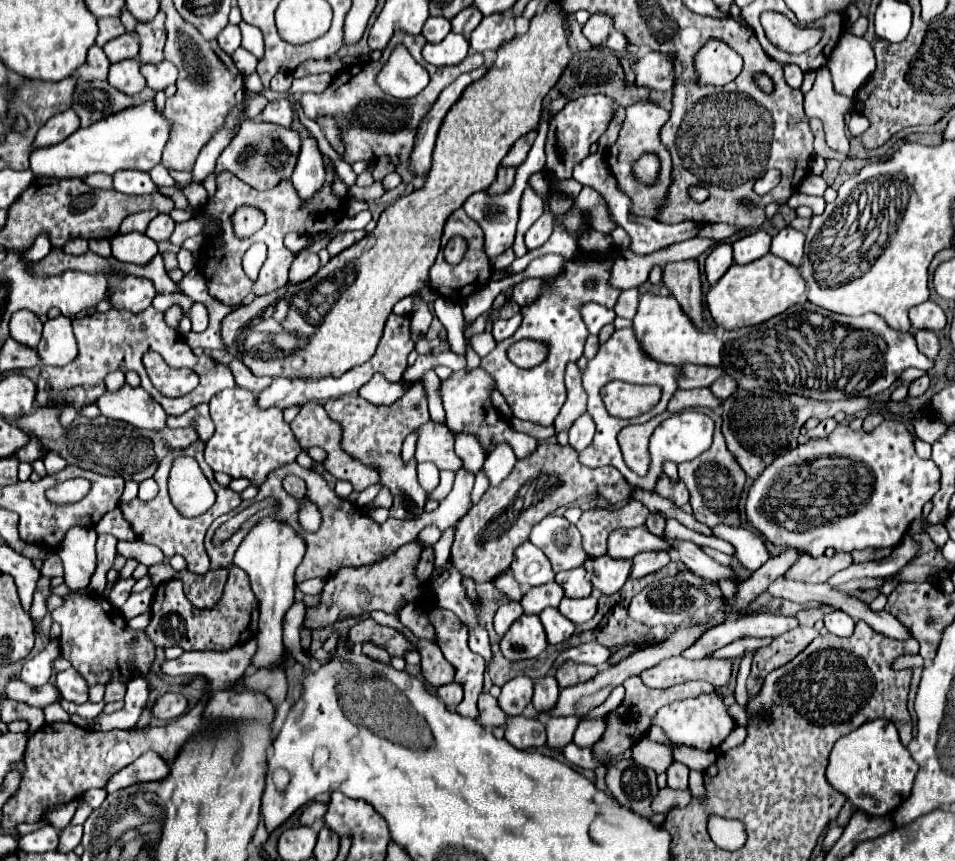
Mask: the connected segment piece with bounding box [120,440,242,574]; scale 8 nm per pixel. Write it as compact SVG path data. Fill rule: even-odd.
M196 440L194 444L190 444L188 448L184 448L184 452L188 452L188 456L192 456L192 458L198 460L198 464L200 464L204 476L210 480L210 484L212 484L212 488L214 488L214 492L216 492L216 496L218 496L218 498L216 498L216 504L214 504L206 514L196 516L196 518L184 518L184 516L180 516L180 512L178 512L178 510L172 506L172 502L170 502L168 484L166 484L166 482L168 482L168 468L172 466L172 460L174 460L178 454L182 454L180 450L172 450L172 452L168 452L168 454L160 460L160 466L158 466L158 470L156 470L156 474L154 474L154 480L156 480L156 484L158 484L160 490L158 490L158 496L156 496L154 500L142 502L142 500L136 498L136 500L132 500L132 502L120 506L122 512L124 512L124 518L130 522L132 530L136 532L136 536L138 536L142 542L148 542L148 544L158 546L158 548L164 552L164 556L168 556L168 558L174 556L174 554L184 556L184 560L188 562L188 570L194 572L194 574L206 574L206 572L210 570L210 558L208 558L208 552L206 552L206 548L204 548L206 530L210 528L210 524L212 524L218 516L222 516L222 514L234 510L234 508L242 502L242 498L240 498L238 492L234 492L234 490L230 490L230 488L226 488L226 486L220 486L220 484L214 480L212 468L204 462L204 446L206 446L206 442Z

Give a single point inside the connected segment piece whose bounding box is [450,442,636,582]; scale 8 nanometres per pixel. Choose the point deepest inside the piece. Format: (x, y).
(551, 477)

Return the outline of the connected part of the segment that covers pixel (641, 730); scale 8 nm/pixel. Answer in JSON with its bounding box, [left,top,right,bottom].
[594,676,712,766]

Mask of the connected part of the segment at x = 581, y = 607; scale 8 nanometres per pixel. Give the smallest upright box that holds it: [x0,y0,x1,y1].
[558,594,598,624]

